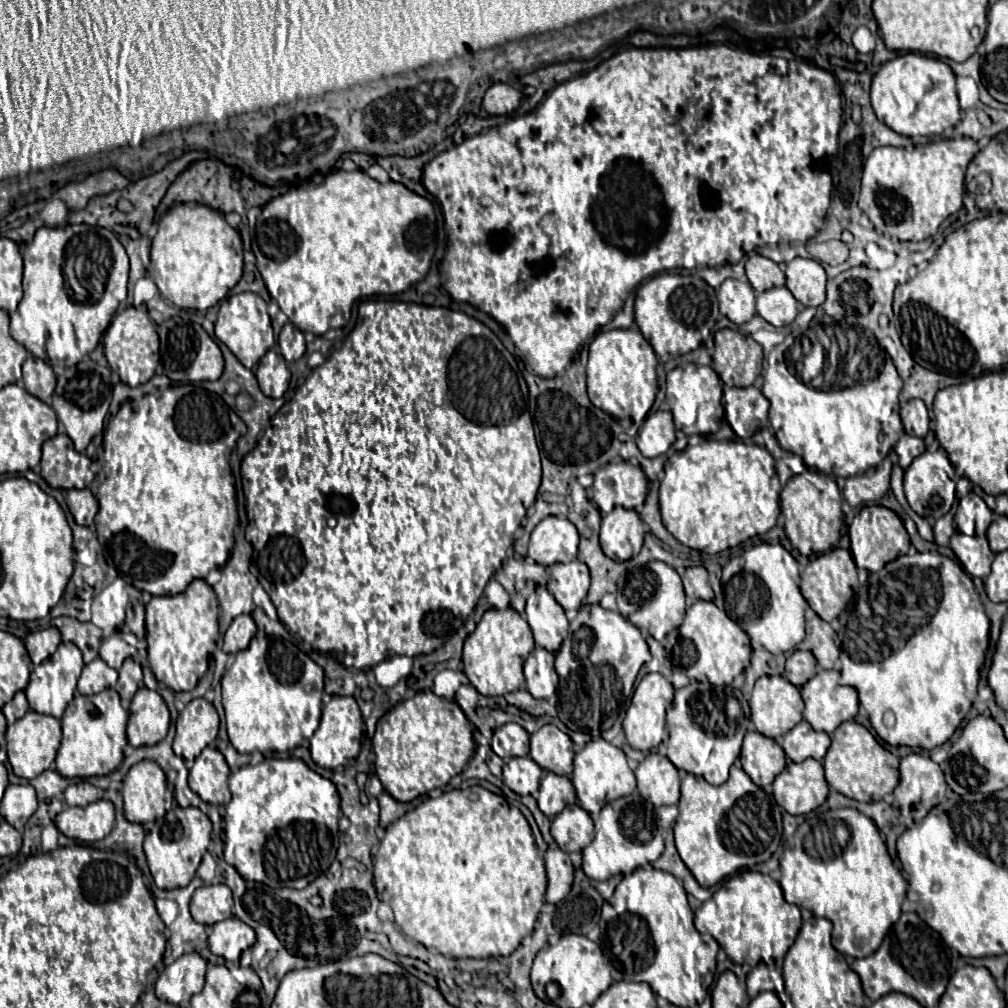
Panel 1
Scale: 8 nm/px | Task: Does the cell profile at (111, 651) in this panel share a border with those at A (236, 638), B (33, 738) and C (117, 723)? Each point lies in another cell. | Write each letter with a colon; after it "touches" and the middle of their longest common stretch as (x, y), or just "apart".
A: apart
B: apart
C: apart

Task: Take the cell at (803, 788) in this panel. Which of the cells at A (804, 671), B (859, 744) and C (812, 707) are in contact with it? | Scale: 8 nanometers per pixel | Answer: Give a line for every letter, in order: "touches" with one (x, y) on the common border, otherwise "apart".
A: apart
B: touches (824, 775)
C: apart

